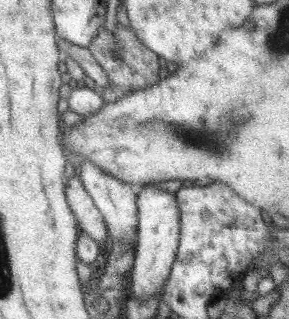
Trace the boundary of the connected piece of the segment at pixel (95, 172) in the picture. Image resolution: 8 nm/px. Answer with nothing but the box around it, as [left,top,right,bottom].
[79,158,138,250]

